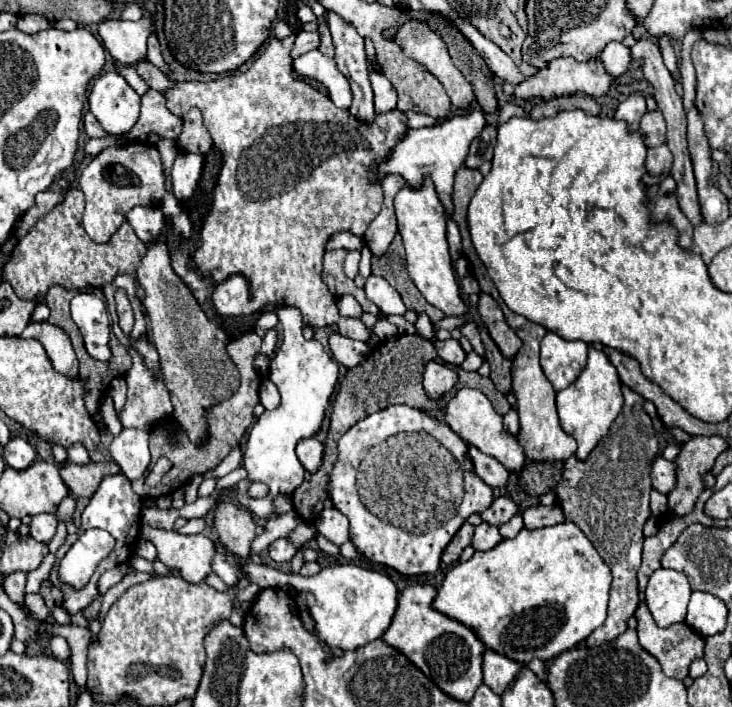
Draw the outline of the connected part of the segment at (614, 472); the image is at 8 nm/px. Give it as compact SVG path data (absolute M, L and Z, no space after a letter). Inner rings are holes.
M623 386L625 404L611 424L609 434L595 446L591 456L581 462L571 456L565 462L563 478L557 486L557 504L565 514L565 522L577 524L585 536L595 544L595 550L613 574L609 614L603 626L593 630L585 646L593 648L607 644L627 630L627 620L635 614L639 604L637 594L637 570L641 564L643 526L651 516L649 492L651 492L651 464L657 456L657 438L649 414L643 410L645 398ZM565 496L565 498L559 498Z

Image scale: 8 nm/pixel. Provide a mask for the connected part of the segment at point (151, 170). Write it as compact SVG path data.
M129 142L121 148L107 148L83 170L79 186L85 194L87 206L83 212L83 228L97 244L107 244L123 216L133 206L155 206L165 196L165 174L161 154L155 146L143 142Z

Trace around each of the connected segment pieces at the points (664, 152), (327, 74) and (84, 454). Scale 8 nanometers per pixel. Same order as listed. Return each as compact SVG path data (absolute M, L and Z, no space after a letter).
M667 144L657 146L657 148L649 148L647 150L647 158L645 158L645 170L651 176L659 176L659 174L669 174L673 164L673 154L669 152Z
M313 50L295 58L293 68L297 74L321 82L337 108L347 110L351 106L351 88L347 84L347 78L337 70L333 58L327 58L319 50Z
M73 444L73 446L69 448L69 460L71 460L73 464L89 464L89 462L91 462L89 452L87 452L81 444Z

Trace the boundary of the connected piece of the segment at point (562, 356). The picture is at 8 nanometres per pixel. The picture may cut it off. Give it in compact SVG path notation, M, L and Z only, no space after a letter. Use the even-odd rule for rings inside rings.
M547 332L541 340L541 368L555 390L563 390L577 380L587 364L587 342L563 340Z

